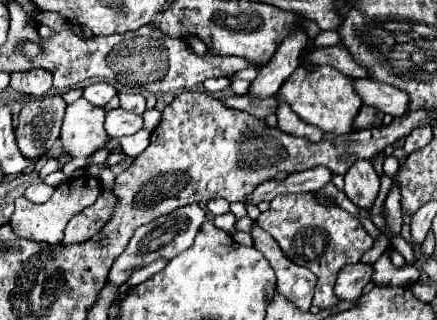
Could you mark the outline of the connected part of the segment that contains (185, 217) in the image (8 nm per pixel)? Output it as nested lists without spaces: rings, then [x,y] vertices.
[[[185,205],[185,207],[175,209],[175,213],[163,215],[159,219],[155,219],[155,221],[139,227],[135,231],[135,235],[131,237],[127,249],[115,259],[115,263],[113,263],[113,267],[109,271],[107,281],[111,285],[123,285],[135,269],[145,267],[145,265],[149,265],[149,263],[153,263],[157,259],[167,259],[169,261],[169,259],[177,257],[179,253],[187,251],[191,247],[191,241],[199,233],[203,221],[205,221],[205,211],[199,205]]]

